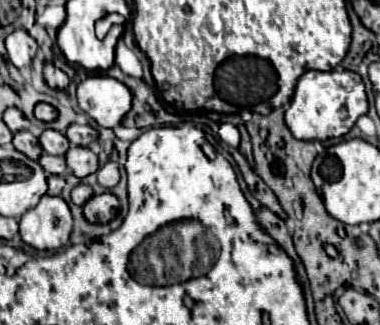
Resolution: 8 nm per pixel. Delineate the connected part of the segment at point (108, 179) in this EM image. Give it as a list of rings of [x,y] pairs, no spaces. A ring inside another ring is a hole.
[[[106,162],[98,172],[98,184],[104,188],[114,188],[120,180],[120,172],[118,172],[118,164],[116,162]]]

